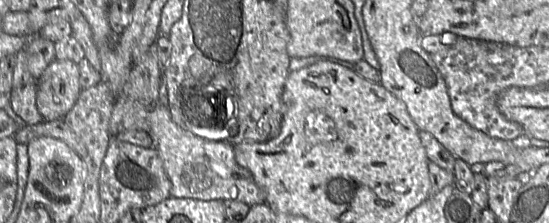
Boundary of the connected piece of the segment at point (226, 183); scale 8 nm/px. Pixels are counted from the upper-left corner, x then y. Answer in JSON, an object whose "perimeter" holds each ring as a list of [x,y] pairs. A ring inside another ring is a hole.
{"perimeter":[[[161,102],[150,108],[149,121],[150,134],[155,142],[154,148],[159,152],[164,170],[171,182],[171,197],[191,198],[203,201],[236,200],[251,206],[265,203],[265,193],[257,186],[252,174],[237,162],[233,144],[207,140],[186,131],[173,121],[168,107]]]}

